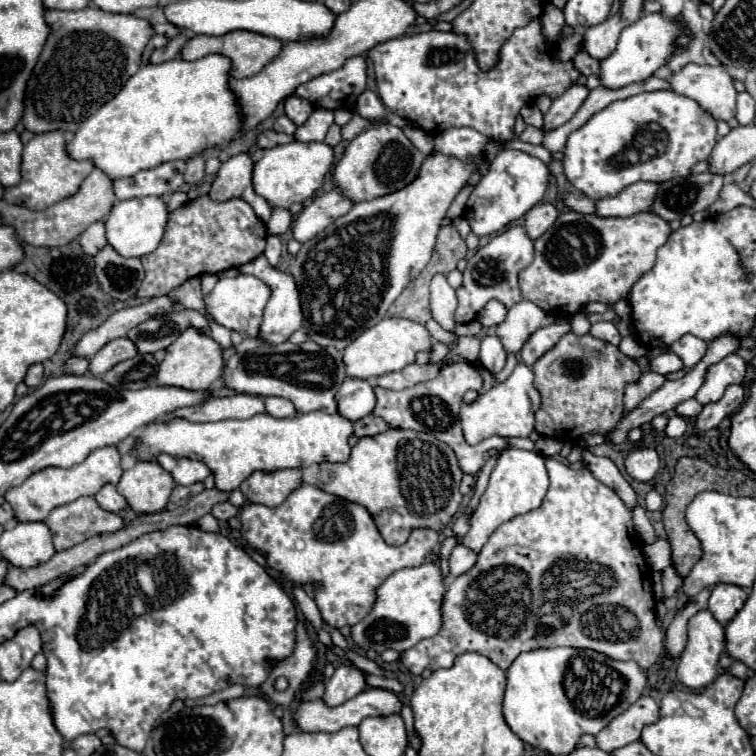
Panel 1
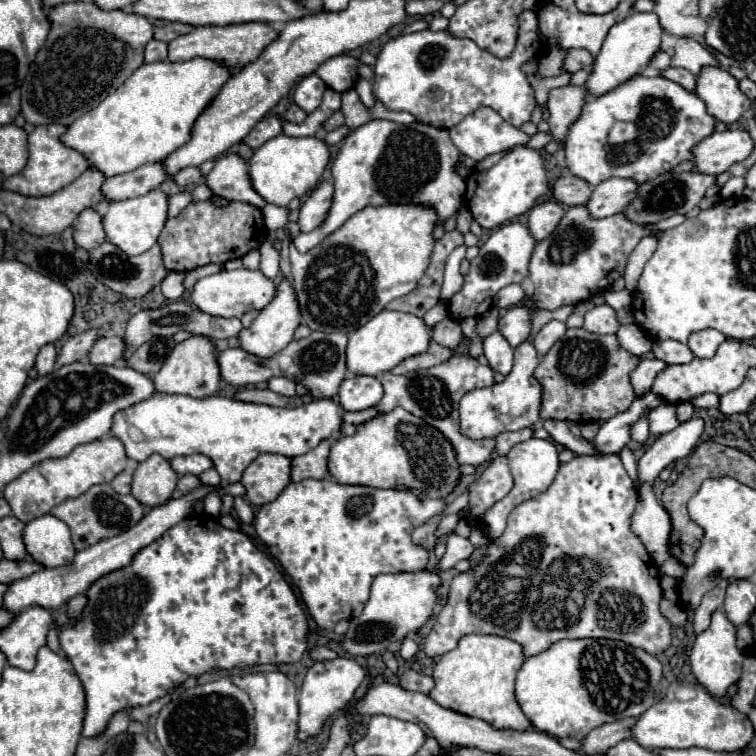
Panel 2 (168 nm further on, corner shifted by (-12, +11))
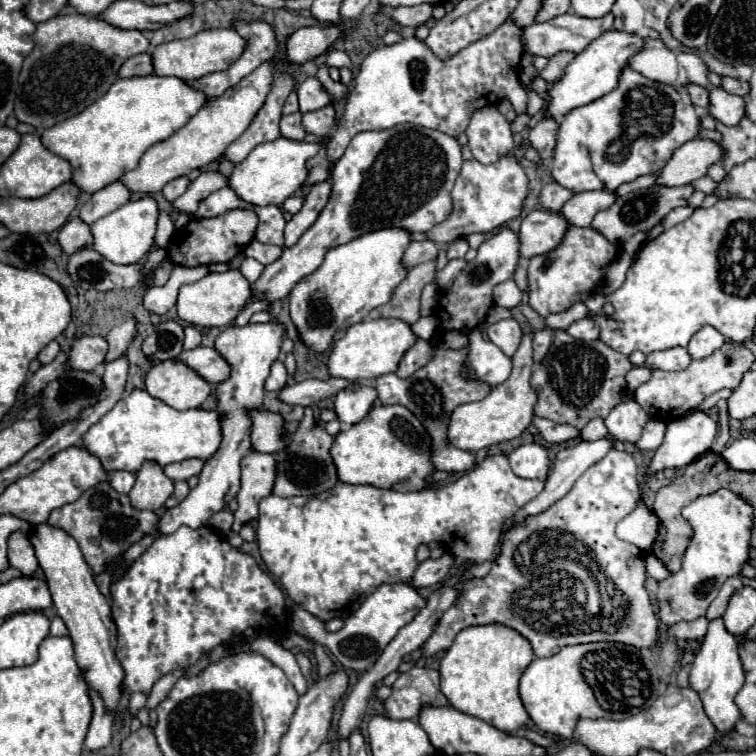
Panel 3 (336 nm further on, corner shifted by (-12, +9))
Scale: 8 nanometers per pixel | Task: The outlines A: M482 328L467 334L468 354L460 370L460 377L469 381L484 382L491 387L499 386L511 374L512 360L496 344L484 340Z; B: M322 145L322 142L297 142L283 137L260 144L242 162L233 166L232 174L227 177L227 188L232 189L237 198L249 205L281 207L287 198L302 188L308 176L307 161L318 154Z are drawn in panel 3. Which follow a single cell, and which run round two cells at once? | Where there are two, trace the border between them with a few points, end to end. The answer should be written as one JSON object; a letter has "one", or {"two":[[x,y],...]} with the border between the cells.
{"A":"one","B":"one"}

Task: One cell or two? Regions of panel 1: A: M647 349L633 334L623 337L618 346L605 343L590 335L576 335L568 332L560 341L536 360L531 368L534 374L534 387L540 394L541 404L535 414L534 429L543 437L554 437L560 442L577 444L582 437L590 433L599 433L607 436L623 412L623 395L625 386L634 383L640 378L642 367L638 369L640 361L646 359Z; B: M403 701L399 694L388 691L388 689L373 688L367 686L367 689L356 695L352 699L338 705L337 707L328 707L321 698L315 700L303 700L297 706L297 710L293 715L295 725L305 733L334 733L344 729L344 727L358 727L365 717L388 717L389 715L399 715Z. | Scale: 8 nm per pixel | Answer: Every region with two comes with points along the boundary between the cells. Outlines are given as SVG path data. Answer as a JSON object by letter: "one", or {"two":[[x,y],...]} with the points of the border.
{"A":{"two":[[618,346],[629,358],[639,361]]},"B":"one"}

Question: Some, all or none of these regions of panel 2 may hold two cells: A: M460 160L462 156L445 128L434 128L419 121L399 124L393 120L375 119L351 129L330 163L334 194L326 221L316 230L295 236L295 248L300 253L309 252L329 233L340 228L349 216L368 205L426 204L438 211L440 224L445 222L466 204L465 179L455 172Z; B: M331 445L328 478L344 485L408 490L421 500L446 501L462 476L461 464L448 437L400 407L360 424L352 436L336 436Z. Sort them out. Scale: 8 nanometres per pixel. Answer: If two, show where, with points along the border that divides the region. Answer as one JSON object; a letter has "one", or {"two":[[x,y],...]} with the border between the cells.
{"A":"one","B":"one"}

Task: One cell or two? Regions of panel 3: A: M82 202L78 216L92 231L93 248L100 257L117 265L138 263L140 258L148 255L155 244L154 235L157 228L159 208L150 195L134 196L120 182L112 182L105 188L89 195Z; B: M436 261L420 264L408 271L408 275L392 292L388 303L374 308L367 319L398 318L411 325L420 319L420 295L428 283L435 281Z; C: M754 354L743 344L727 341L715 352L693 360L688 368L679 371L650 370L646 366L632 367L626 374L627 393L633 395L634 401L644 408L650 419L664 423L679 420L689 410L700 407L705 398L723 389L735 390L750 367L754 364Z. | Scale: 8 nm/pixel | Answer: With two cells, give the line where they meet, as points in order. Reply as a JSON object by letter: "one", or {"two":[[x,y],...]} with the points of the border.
{"A":{"two":[[134,197],[106,215],[99,217],[90,225]]},"B":"one","C":{"two":[[653,370],[650,377],[633,394]]}}

